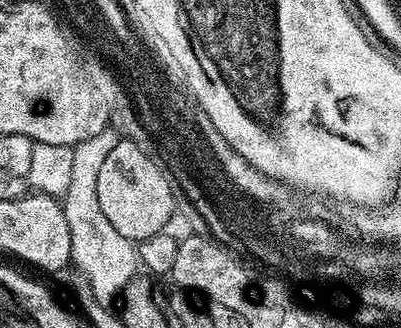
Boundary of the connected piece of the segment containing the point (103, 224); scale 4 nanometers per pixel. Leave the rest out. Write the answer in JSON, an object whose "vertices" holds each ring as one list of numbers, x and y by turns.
{"vertices":[[105,130,72,148,74,167,70,177,70,190,62,198,66,226,70,226,71,263,74,268,76,264,76,272,81,277,89,280,92,291,101,302,112,302,115,296,117,299,138,272,137,245,122,238,122,234,118,234,118,230,110,226,106,214,102,214,101,204,98,203,98,174,102,161,108,157,110,150,114,150,117,139,117,133]]}

